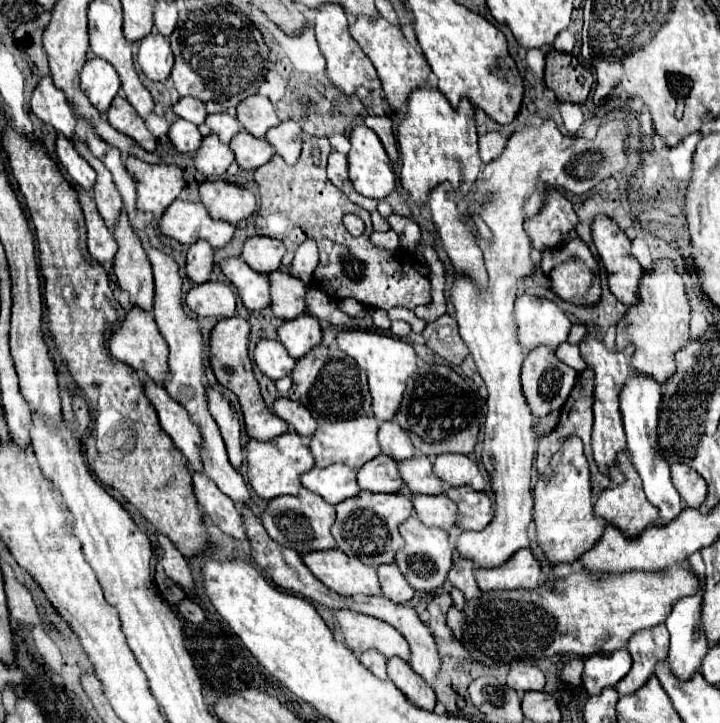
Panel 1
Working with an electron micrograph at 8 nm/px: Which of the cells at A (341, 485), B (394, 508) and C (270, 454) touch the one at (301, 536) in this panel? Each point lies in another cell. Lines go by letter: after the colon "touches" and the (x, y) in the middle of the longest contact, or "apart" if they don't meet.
A: touches (319, 495)
B: touches (331, 527)
C: touches (285, 494)

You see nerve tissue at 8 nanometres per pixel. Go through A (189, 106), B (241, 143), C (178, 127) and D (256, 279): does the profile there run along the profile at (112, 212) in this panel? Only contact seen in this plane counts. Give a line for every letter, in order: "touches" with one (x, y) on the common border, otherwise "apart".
A: apart
B: apart
C: apart
D: apart

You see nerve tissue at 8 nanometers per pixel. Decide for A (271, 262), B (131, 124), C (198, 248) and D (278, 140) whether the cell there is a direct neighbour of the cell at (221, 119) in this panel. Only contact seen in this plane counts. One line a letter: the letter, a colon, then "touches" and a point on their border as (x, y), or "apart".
A: apart
B: apart
C: apart
D: apart

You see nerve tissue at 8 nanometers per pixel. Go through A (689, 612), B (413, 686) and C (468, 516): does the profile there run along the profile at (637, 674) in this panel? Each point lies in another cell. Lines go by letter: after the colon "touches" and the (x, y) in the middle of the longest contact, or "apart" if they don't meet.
A: touches (668, 641)
B: apart
C: apart

